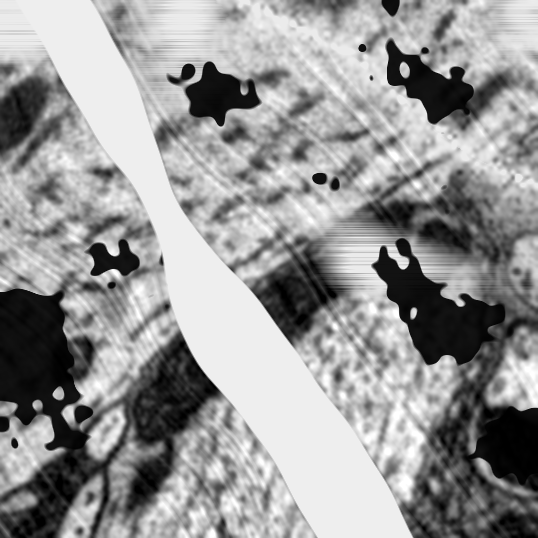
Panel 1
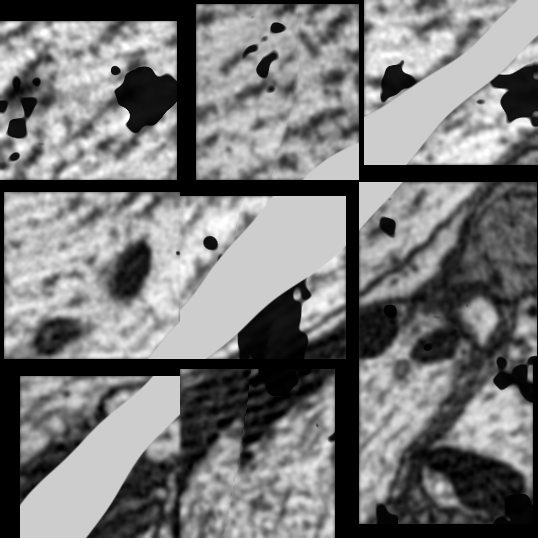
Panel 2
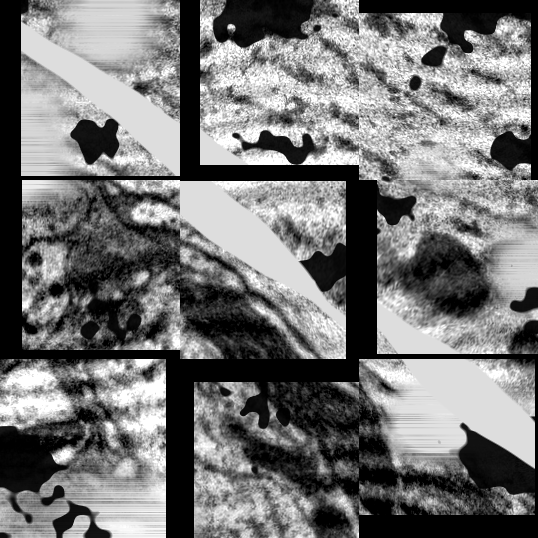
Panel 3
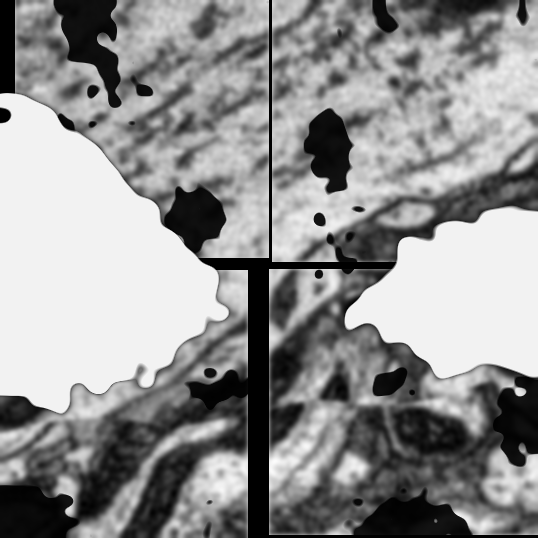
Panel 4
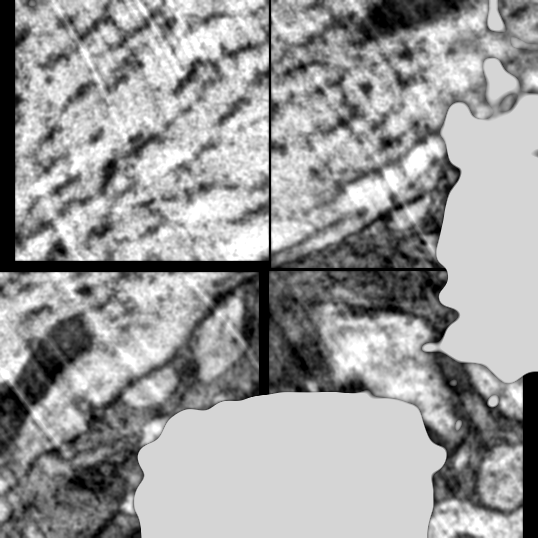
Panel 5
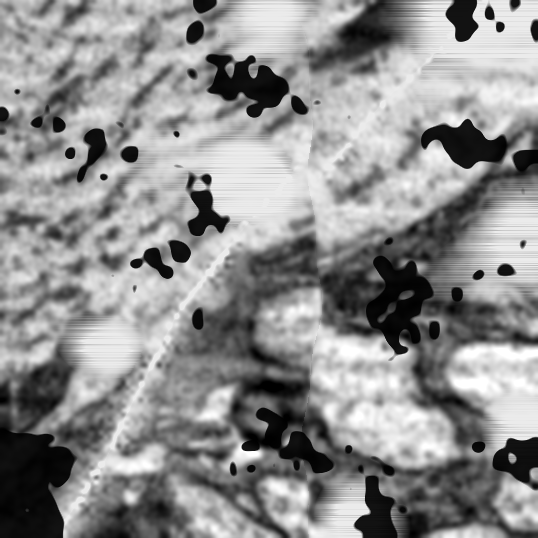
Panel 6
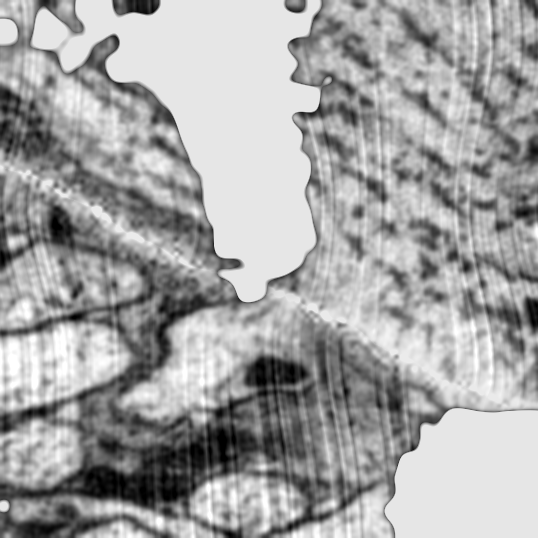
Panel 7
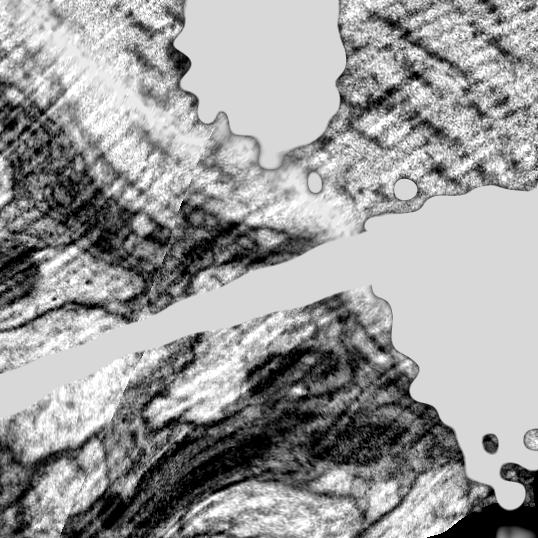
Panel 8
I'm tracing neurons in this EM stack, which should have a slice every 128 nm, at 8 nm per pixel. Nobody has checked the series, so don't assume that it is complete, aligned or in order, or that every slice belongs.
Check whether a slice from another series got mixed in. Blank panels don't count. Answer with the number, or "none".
none

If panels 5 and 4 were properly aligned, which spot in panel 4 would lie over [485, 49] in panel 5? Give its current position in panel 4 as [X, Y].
[504, 61]

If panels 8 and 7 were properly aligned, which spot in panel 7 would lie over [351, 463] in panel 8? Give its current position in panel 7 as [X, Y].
[322, 448]

